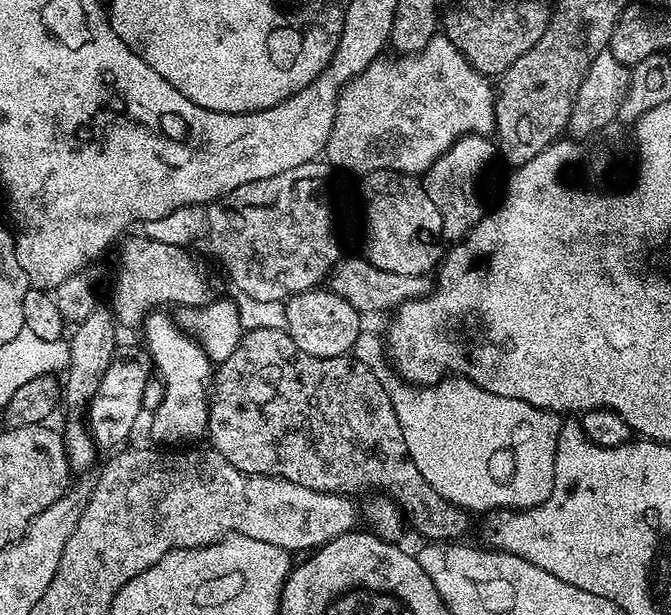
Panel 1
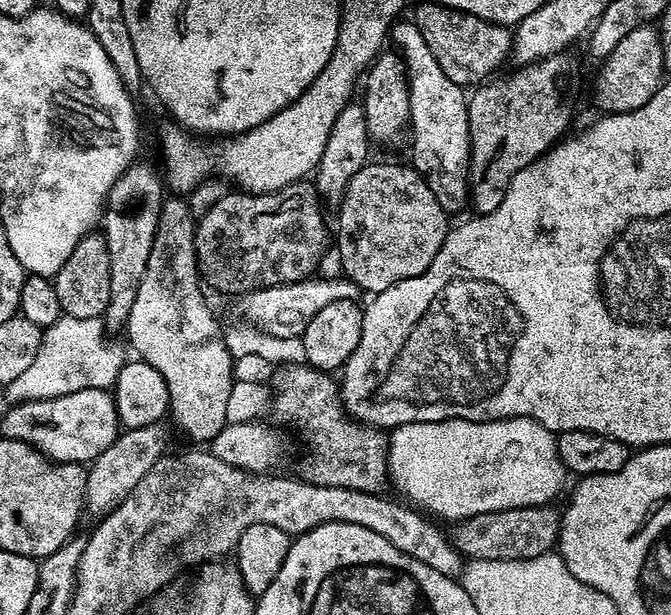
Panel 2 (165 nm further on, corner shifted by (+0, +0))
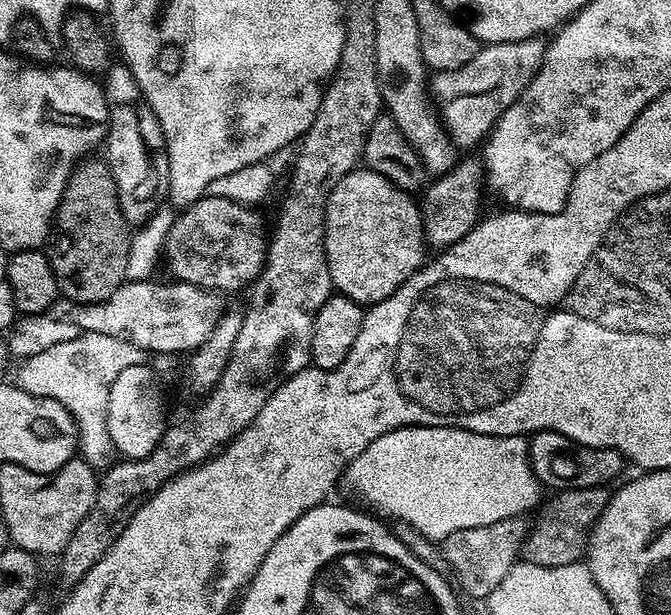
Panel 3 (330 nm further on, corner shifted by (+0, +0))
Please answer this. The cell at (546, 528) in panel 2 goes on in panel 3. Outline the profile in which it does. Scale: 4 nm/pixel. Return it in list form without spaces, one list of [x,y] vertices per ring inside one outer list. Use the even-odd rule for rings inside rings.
[[[604,486],[589,488],[566,488],[555,493],[556,496],[540,512],[536,521],[531,521],[528,534],[524,538],[522,556],[534,566],[570,566],[585,559],[588,539],[592,527],[598,522],[602,510],[608,505],[609,489]]]

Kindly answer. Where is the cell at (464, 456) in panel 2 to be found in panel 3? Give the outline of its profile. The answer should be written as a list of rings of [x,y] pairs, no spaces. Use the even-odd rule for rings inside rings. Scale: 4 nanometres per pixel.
[[[395,428],[370,442],[358,458],[348,463],[346,484],[347,480],[349,486],[369,504],[369,509],[377,508],[372,510],[393,516],[393,521],[414,526],[422,535],[437,542],[458,530],[490,526],[494,522],[519,517],[520,512],[532,507],[542,493],[542,485],[536,479],[528,457],[525,437],[491,436],[465,428]]]

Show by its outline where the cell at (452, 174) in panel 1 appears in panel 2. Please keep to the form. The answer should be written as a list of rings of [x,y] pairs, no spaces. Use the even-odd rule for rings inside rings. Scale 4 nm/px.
[[[401,19],[393,23],[390,29],[390,40],[395,51],[404,58],[404,64],[408,67],[408,89],[410,90],[410,140],[412,136],[412,160],[416,171],[424,175],[424,179],[436,191],[437,196],[447,198],[456,196],[460,191],[465,191],[468,180],[468,159],[472,153],[470,142],[470,126],[468,125],[468,101],[465,89],[459,84],[450,82],[442,66],[438,66],[438,58],[430,54],[430,46],[426,46],[426,38],[422,38],[422,30],[411,19]]]

